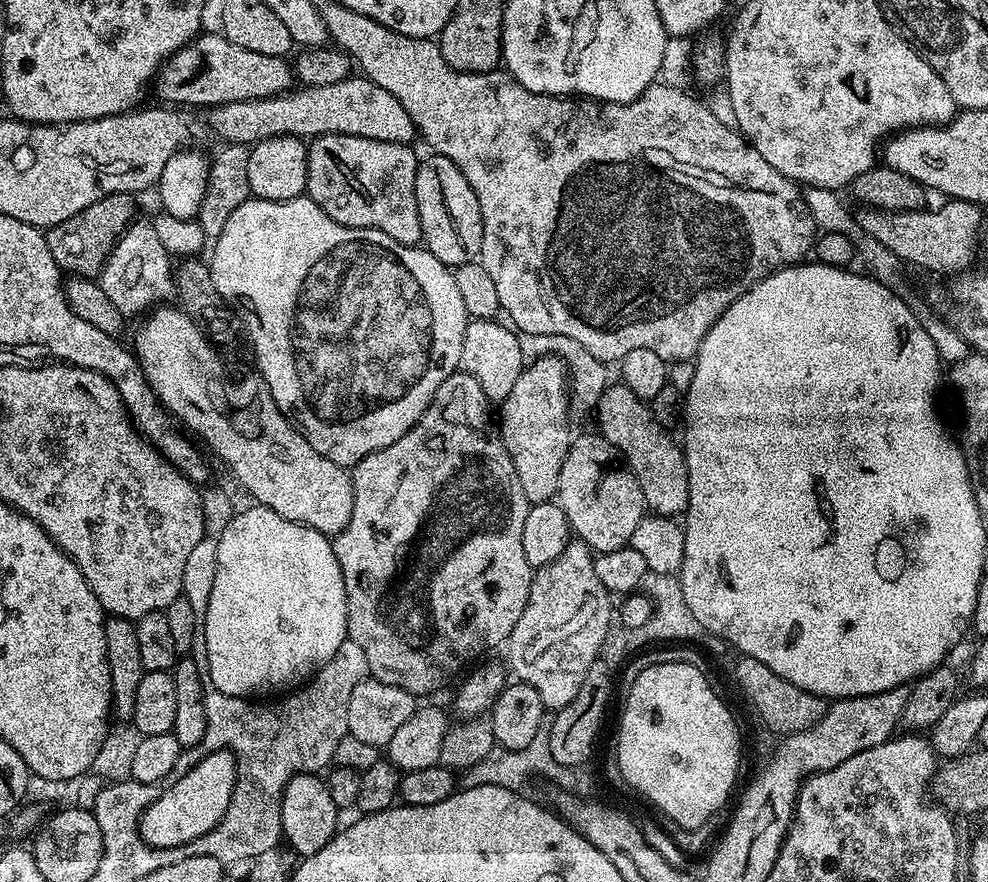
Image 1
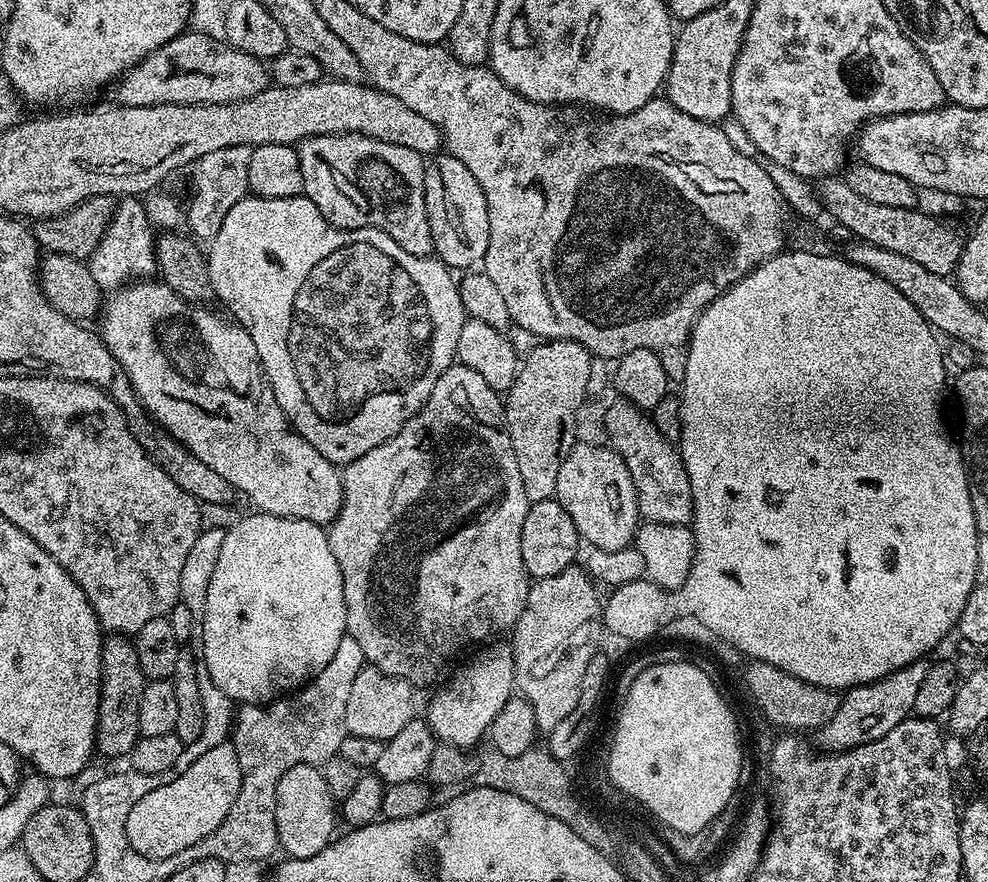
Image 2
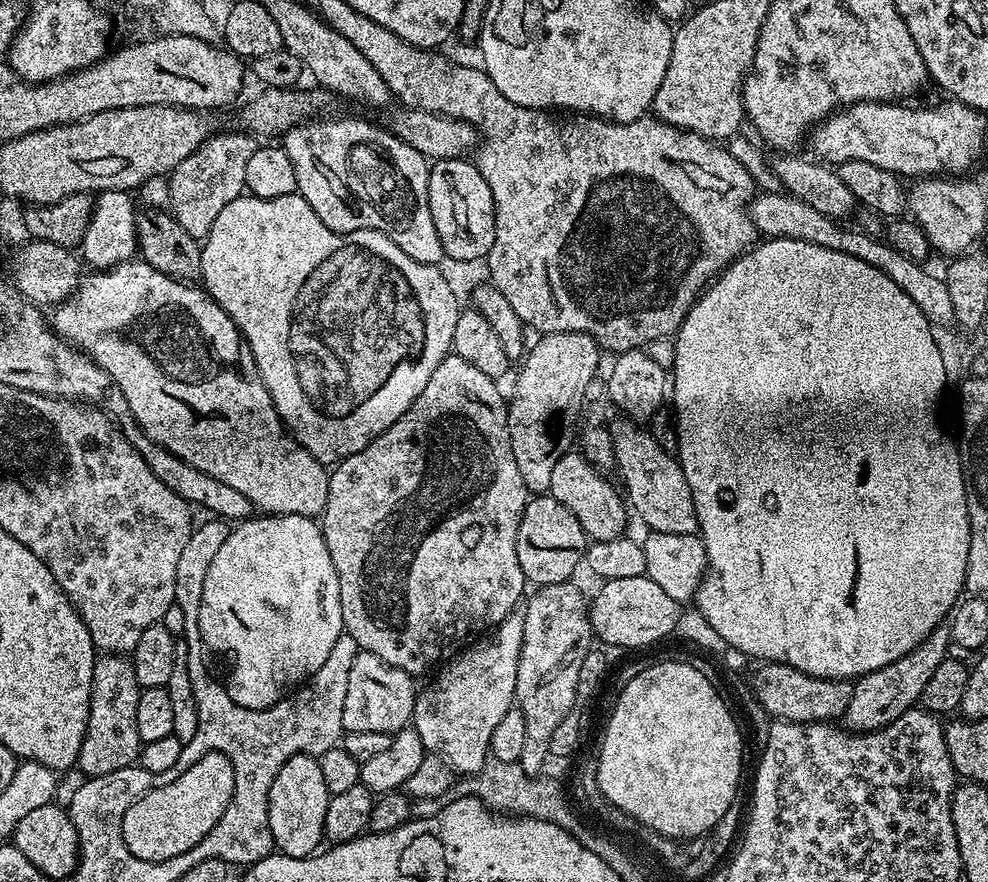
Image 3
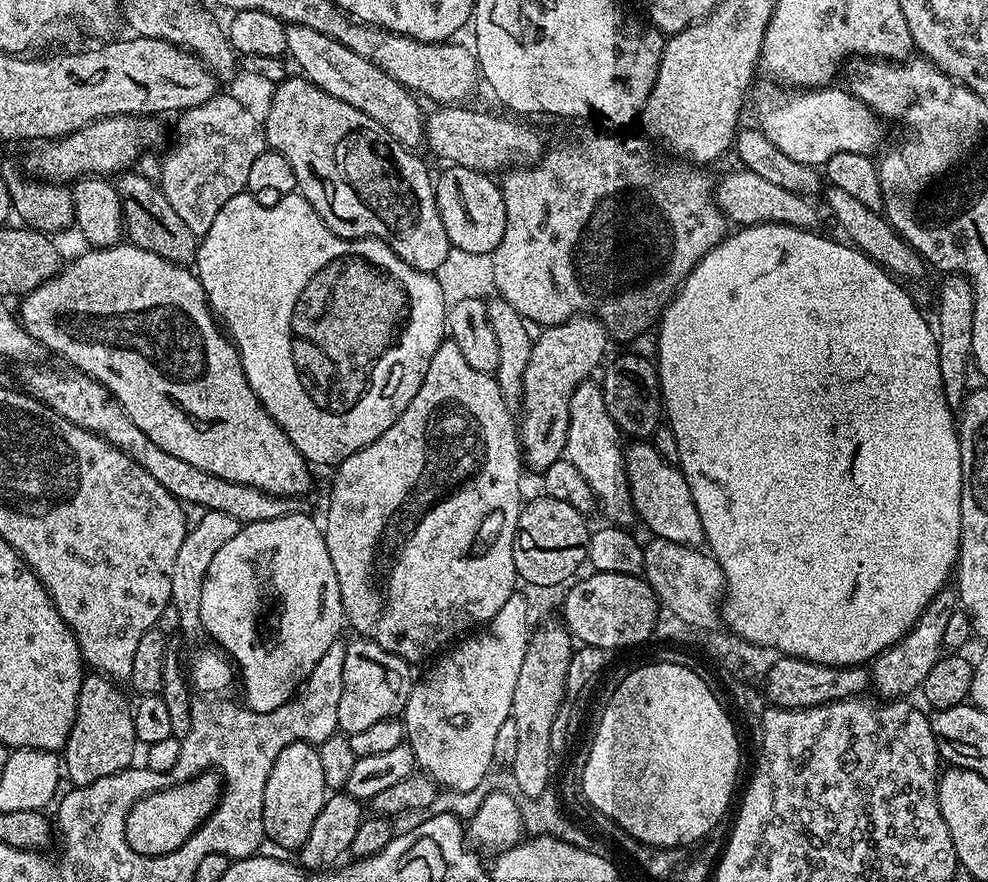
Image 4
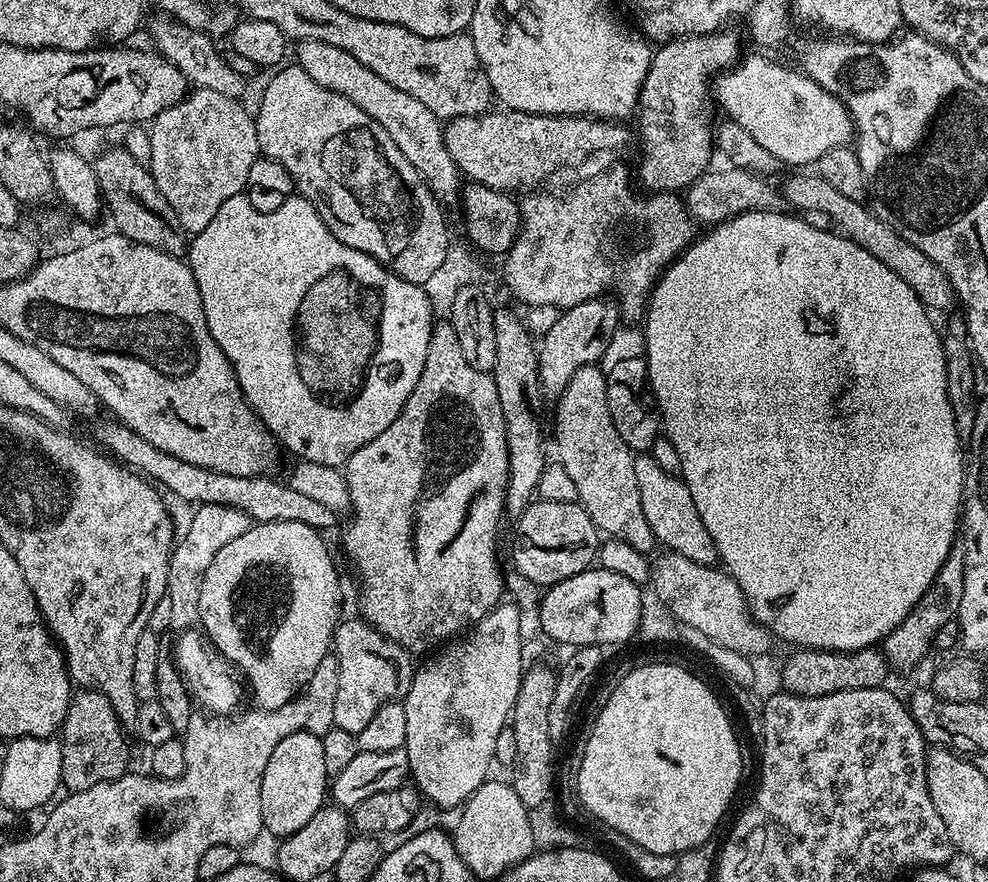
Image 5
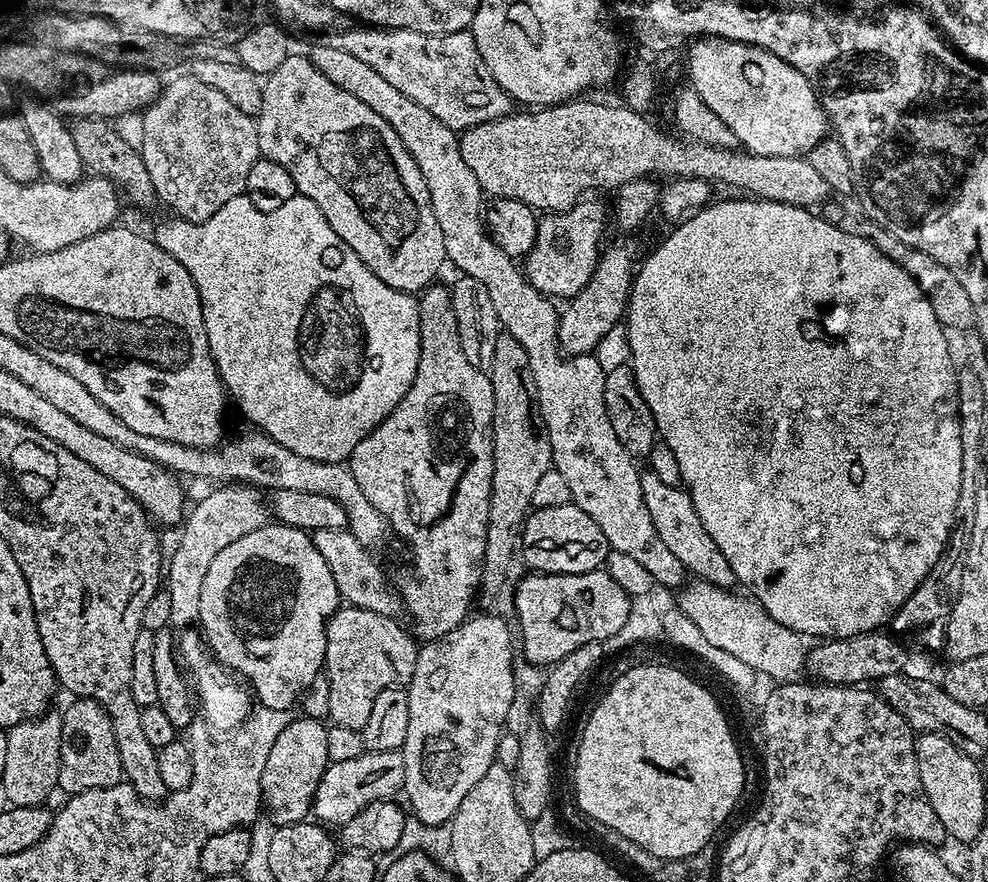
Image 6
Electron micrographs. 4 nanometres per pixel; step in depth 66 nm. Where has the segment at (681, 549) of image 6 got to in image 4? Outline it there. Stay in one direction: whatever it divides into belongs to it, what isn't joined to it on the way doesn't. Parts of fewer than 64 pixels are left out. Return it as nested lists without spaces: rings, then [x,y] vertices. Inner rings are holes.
[[[632,442],[625,447],[624,465],[628,475],[628,489],[632,495],[632,507],[636,509],[639,523],[644,523],[655,539],[693,546],[705,543],[698,506],[694,506],[690,486],[686,486],[686,478],[673,461],[662,458],[662,454],[658,454],[650,442]]]

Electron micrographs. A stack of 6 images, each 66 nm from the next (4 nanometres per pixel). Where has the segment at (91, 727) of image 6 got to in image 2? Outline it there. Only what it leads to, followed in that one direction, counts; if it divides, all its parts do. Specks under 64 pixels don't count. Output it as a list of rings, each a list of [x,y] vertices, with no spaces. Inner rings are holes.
[[[119,634],[105,635],[100,645],[100,701],[96,727],[96,752],[99,755],[127,757],[140,739],[138,710],[142,706],[145,683],[142,666],[138,666],[135,643]]]

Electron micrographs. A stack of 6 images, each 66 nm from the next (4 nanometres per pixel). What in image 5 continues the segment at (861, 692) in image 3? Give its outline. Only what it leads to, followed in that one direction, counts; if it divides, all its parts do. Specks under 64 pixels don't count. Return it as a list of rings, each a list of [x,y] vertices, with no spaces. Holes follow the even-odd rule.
[[[956,542],[952,545],[948,561],[938,570],[938,574],[934,578],[934,582],[930,582],[926,594],[922,594],[922,598],[916,603],[914,610],[910,610],[910,614],[906,614],[906,618],[902,618],[900,625],[882,642],[884,657],[888,659],[888,663],[893,669],[908,668],[911,664],[918,663],[927,654],[928,648],[933,647],[936,632],[942,630],[942,626],[946,626],[946,622],[956,620],[956,611],[962,602],[963,581],[964,546],[963,543]]]

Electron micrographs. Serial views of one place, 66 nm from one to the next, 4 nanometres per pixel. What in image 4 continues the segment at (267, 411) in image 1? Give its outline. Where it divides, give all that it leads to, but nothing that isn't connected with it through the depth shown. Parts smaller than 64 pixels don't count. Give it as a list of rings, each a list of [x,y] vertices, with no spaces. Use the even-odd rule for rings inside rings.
[[[121,242],[111,244],[108,248],[92,248],[84,250],[73,264],[65,263],[56,276],[52,276],[44,284],[41,284],[32,292],[25,295],[19,301],[18,319],[24,329],[39,342],[41,349],[53,352],[61,356],[75,371],[94,378],[119,402],[122,410],[154,442],[154,446],[162,446],[166,454],[174,454],[174,458],[182,458],[182,462],[190,462],[190,466],[198,466],[198,470],[206,470],[218,478],[226,478],[230,482],[238,482],[246,486],[254,486],[258,490],[268,492],[271,496],[287,496],[289,498],[303,497],[303,492],[312,488],[312,472],[304,455],[297,450],[294,442],[286,438],[286,434],[270,418],[270,414],[262,406],[260,399],[254,394],[250,382],[246,382],[246,374],[242,370],[240,352],[235,344],[226,335],[225,329],[218,323],[213,311],[208,306],[208,299],[200,285],[200,279],[191,267],[175,264],[172,260],[166,260],[158,254],[150,254],[150,250],[142,250],[138,246]]]

